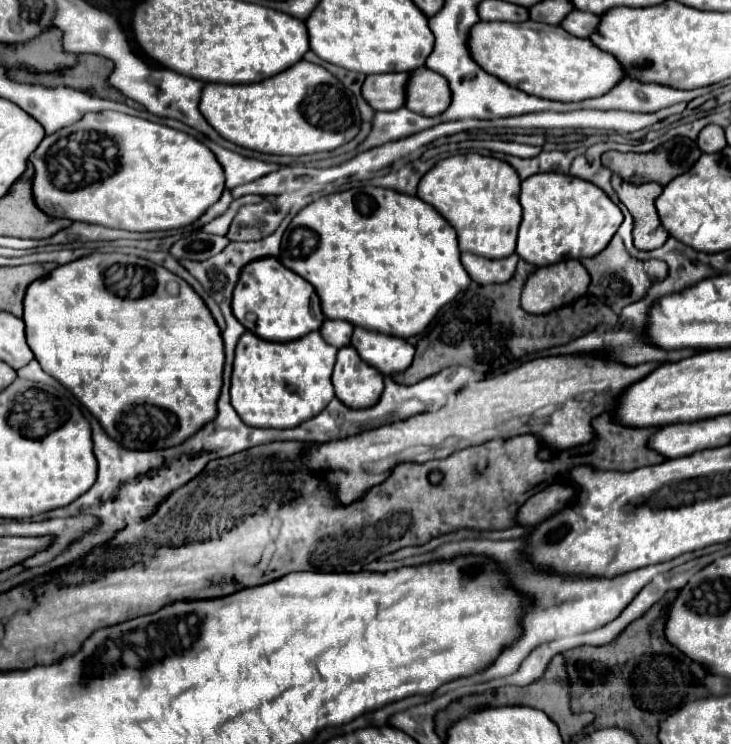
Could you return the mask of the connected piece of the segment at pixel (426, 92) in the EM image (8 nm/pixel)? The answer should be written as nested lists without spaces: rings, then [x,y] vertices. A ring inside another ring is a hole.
[[[428,68],[414,70],[414,80],[410,80],[410,92],[406,92],[406,108],[422,116],[442,114],[452,100],[448,80]]]

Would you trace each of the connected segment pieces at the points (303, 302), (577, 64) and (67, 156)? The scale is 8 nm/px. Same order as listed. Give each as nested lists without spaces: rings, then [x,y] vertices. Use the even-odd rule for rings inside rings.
[[[262,258],[246,264],[234,288],[232,312],[248,332],[274,342],[298,340],[310,332],[316,332],[324,322],[320,298],[312,284],[284,268],[276,258]]]
[[[528,20],[526,24],[478,22],[470,30],[468,46],[472,58],[486,72],[502,78],[514,88],[548,100],[580,102],[586,98],[598,98],[626,78],[618,60],[614,60],[610,52],[600,50],[588,38],[578,38],[560,26],[534,20]]]
[[[124,112],[86,114],[78,124],[46,136],[30,162],[36,168],[34,198],[48,216],[74,216],[74,222],[102,218],[82,222],[132,232],[194,224],[226,188],[224,168],[200,140]]]

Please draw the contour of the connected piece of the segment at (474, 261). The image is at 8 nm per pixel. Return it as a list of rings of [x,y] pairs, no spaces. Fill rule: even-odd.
[[[470,252],[462,254],[462,264],[470,278],[478,284],[496,284],[496,282],[506,282],[514,276],[516,264],[518,264],[518,254],[512,254],[502,260],[488,260]]]

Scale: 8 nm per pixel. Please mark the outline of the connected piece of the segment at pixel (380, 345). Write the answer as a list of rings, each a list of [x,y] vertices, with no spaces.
[[[362,328],[354,330],[352,348],[356,348],[366,364],[384,376],[404,372],[414,360],[414,348],[406,340],[398,340],[394,336],[378,336],[378,332],[362,332]]]

